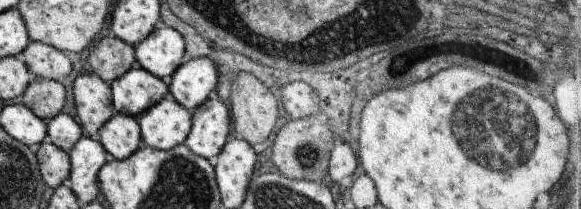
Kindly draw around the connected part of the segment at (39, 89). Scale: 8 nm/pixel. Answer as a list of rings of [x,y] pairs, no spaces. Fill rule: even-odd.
[[[35,78],[22,94],[22,101],[40,119],[48,122],[62,113],[62,107],[66,103],[66,92],[64,86],[56,80]]]

